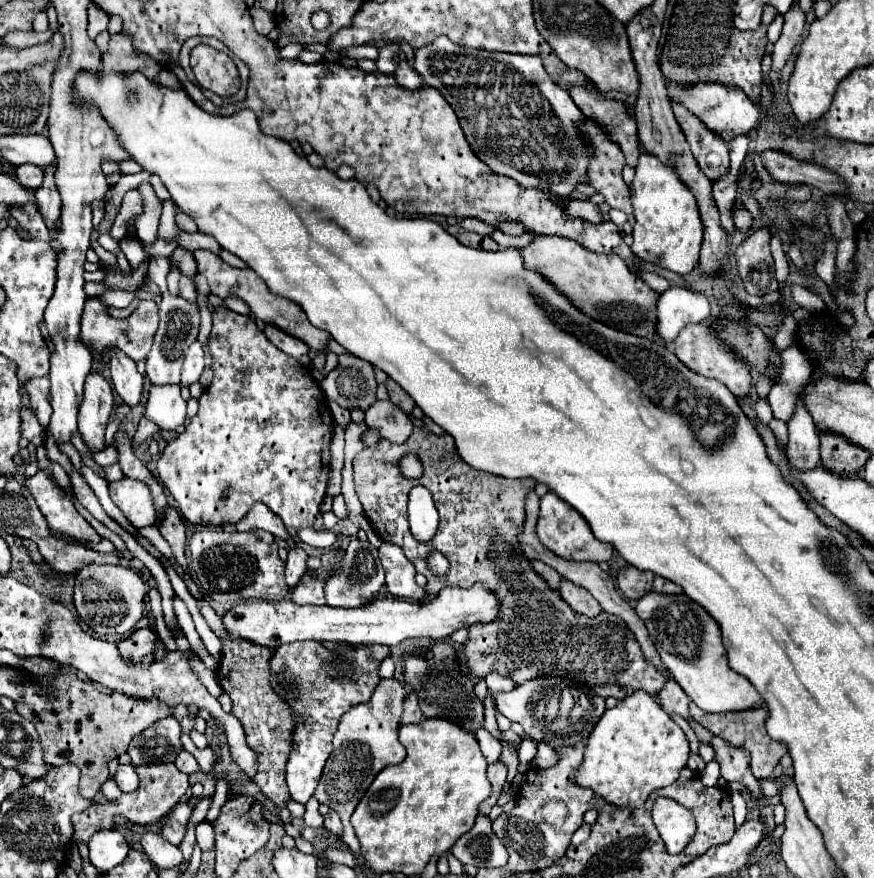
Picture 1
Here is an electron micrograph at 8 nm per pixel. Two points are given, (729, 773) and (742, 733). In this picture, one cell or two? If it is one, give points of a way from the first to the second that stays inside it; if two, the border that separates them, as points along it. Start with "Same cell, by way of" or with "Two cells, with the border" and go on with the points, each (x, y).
Two cells, with the border (714, 736), (723, 738), (733, 747), (747, 750), (750, 753), (752, 772), (759, 780)

